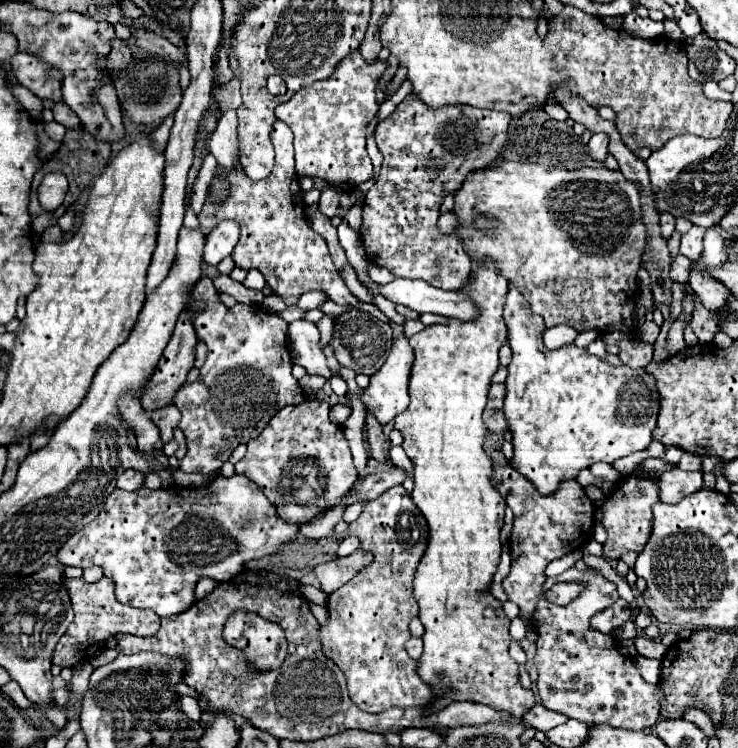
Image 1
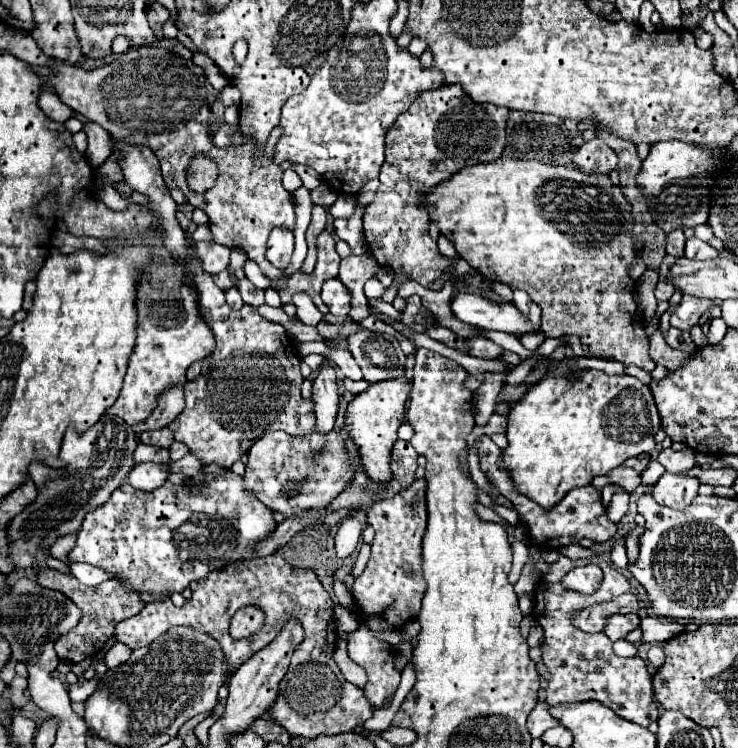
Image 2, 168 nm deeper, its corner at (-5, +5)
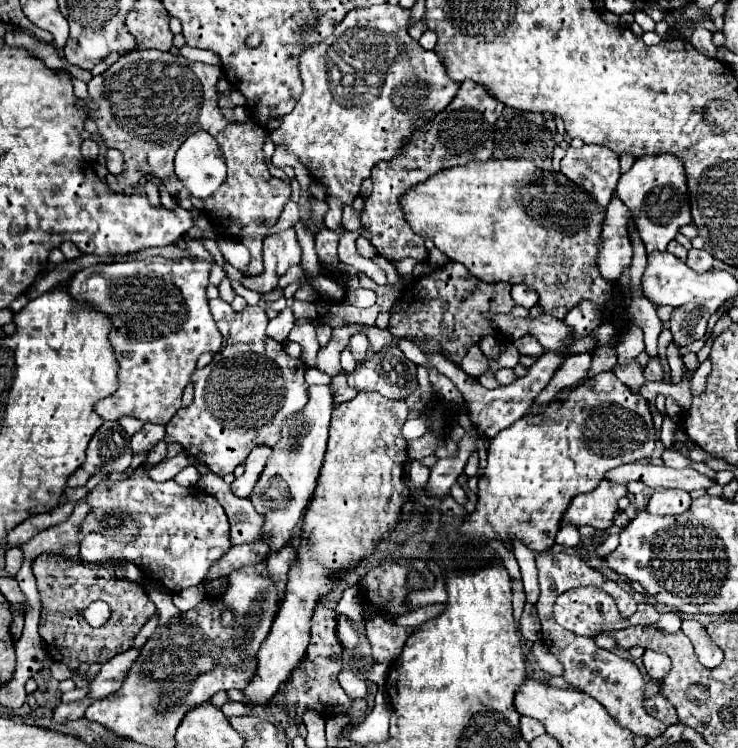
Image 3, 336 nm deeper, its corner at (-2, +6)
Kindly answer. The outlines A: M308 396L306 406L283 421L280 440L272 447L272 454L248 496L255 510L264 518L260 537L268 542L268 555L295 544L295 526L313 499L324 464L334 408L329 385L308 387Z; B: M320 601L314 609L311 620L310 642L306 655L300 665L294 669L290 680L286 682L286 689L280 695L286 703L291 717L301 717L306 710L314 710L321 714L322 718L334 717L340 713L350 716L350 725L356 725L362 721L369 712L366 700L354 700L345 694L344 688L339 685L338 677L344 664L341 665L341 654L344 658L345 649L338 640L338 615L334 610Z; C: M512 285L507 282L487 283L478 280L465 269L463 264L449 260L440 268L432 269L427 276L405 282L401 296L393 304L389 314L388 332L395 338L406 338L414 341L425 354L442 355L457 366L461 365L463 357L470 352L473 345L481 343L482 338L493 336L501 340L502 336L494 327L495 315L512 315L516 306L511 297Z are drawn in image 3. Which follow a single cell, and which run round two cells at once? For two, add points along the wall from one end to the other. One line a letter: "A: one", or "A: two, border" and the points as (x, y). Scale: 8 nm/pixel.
A: one
B: one
C: one

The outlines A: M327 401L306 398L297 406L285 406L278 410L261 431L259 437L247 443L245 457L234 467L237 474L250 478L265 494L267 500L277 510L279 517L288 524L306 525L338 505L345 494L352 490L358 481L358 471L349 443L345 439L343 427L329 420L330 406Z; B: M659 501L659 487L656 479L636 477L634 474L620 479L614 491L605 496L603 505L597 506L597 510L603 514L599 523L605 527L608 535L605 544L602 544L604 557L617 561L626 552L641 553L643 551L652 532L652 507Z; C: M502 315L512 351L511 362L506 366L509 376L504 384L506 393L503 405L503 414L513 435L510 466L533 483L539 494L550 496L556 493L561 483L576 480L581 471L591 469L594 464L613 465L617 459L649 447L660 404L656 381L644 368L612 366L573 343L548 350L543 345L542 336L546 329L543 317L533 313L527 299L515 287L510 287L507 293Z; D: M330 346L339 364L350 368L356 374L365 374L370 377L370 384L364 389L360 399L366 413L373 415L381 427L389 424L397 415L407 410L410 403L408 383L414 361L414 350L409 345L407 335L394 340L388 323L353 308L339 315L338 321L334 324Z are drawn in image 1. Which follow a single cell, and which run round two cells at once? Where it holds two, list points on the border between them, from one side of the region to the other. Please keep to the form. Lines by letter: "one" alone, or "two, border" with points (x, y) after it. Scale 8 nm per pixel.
A: one
B: one
C: one
D: two, border (394, 340), (385, 361), (370, 377)

